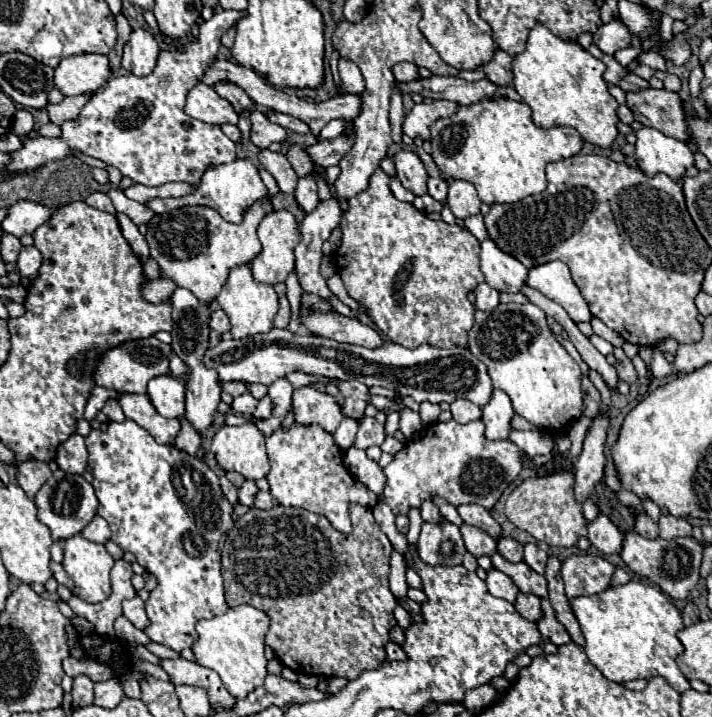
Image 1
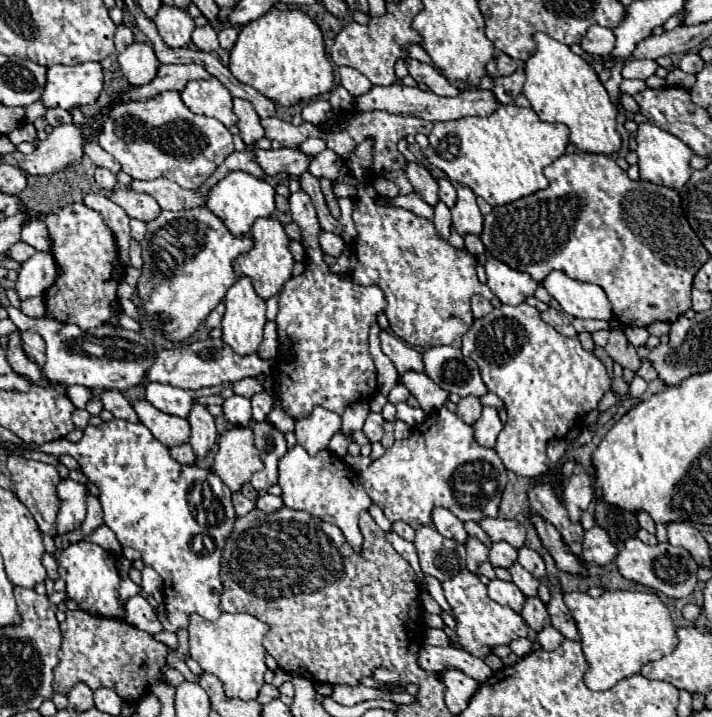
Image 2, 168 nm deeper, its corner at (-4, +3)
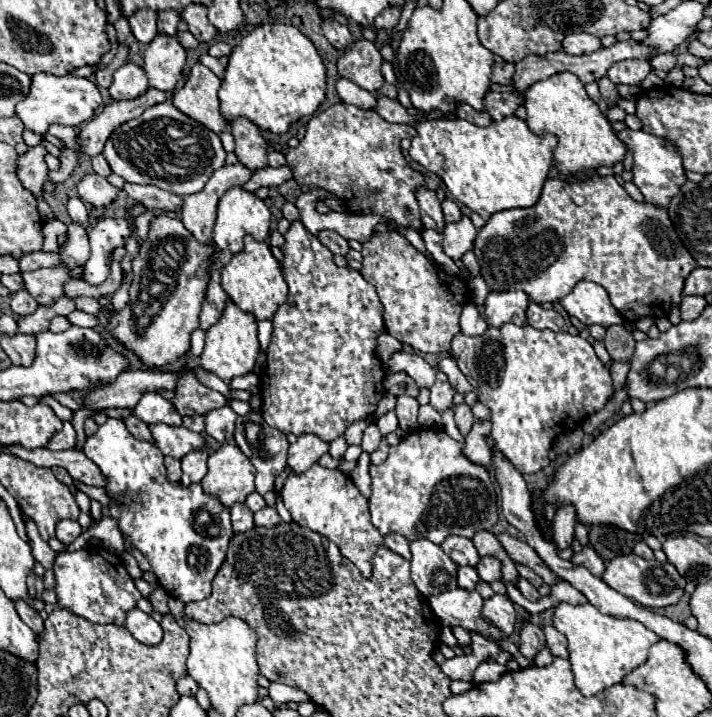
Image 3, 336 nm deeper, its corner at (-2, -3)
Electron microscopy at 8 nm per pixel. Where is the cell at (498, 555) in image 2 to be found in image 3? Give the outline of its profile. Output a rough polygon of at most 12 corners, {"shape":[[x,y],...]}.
{"shape":[[481,557],[477,565],[481,581],[501,579],[501,563],[495,557]]}

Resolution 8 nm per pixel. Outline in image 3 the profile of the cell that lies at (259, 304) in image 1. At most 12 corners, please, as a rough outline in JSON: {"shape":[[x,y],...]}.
{"shape":[[229,303],[199,365],[229,383],[259,355],[255,317]]}

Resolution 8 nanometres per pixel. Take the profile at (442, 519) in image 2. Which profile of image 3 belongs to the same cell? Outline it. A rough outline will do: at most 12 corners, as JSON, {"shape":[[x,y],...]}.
{"shape":[[447,537],[441,549],[457,565],[475,567],[479,553],[471,539]]}

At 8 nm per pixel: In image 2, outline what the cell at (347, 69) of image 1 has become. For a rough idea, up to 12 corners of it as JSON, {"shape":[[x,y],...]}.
{"shape":[[339,67],[341,85],[353,97],[373,87],[353,67]]}

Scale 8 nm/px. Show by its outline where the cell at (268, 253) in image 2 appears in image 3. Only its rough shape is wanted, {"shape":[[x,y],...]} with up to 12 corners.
{"shape":[[267,243],[221,269],[221,287],[255,321],[287,299],[281,263]]}

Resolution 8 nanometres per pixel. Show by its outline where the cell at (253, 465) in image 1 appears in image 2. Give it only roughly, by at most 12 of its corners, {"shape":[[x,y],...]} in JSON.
{"shape":[[251,427],[219,437],[213,471],[231,491],[261,469]]}

